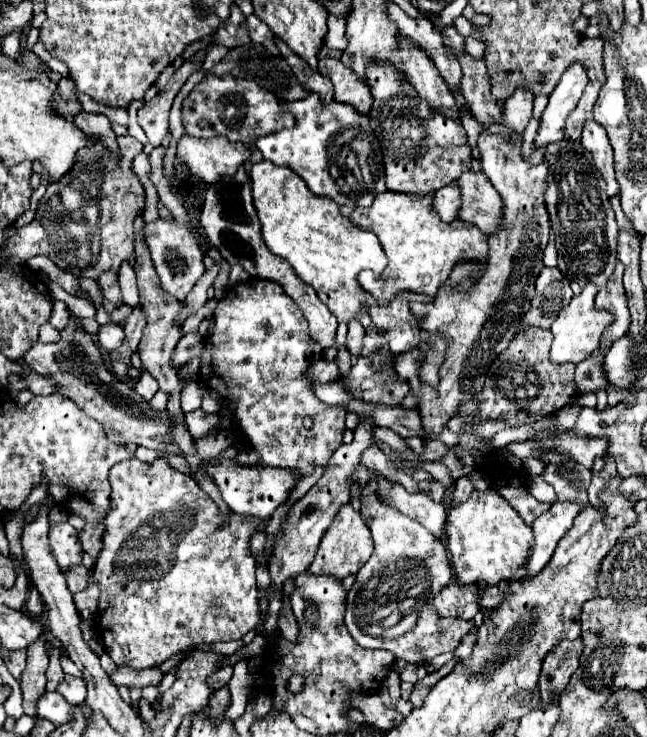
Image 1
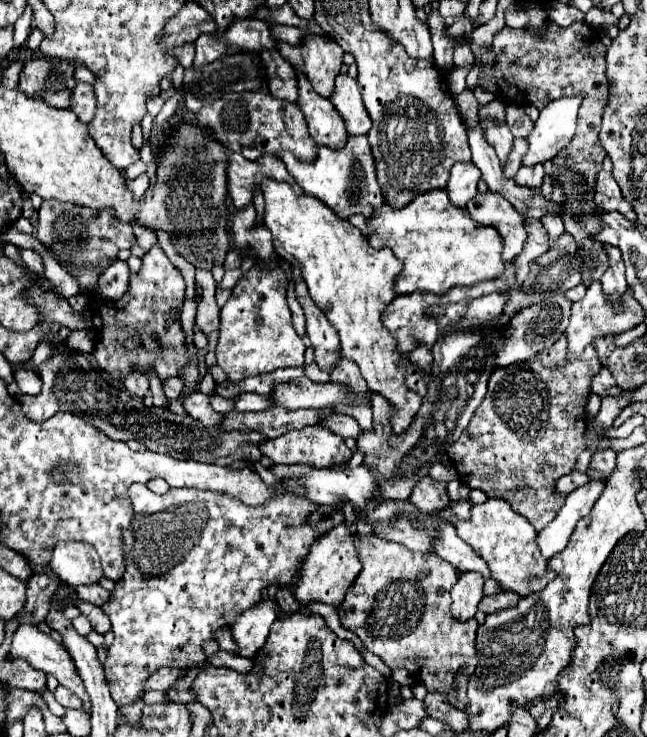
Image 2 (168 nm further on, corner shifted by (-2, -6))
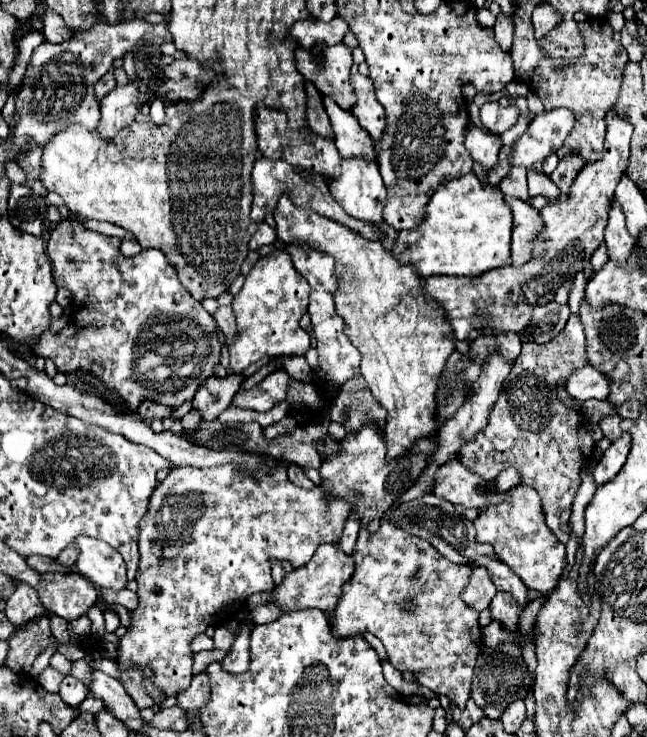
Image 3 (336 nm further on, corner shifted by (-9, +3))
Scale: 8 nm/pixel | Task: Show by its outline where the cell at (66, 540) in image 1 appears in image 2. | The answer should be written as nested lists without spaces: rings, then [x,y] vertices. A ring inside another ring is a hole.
[[[58,542],[52,550],[50,568],[70,586],[94,584],[102,576],[96,550],[84,542]]]

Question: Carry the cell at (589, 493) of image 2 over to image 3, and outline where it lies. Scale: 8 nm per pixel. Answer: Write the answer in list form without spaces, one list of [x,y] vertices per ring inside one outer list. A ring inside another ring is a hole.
[[[623,433],[617,441],[611,443],[611,447],[605,451],[605,455],[601,457],[601,461],[597,463],[597,467],[593,471],[597,485],[603,485],[607,479],[613,479],[621,471],[629,449],[631,449],[631,435],[629,433]]]

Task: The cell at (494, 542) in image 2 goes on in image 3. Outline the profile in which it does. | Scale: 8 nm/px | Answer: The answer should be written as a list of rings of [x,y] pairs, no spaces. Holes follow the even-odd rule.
[[[519,485],[511,489],[511,497],[513,503],[499,503],[479,513],[479,517],[473,521],[477,539],[493,545],[497,557],[509,569],[513,569],[529,589],[549,595],[567,565],[565,545],[547,529],[541,499],[533,487]]]

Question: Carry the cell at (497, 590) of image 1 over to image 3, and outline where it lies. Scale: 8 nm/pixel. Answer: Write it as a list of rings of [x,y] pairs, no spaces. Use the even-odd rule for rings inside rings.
[[[497,593],[489,605],[491,611],[491,619],[499,621],[503,625],[503,629],[507,631],[517,631],[517,621],[519,621],[519,607],[515,605],[515,601],[511,601],[511,597],[507,597],[507,593]]]

